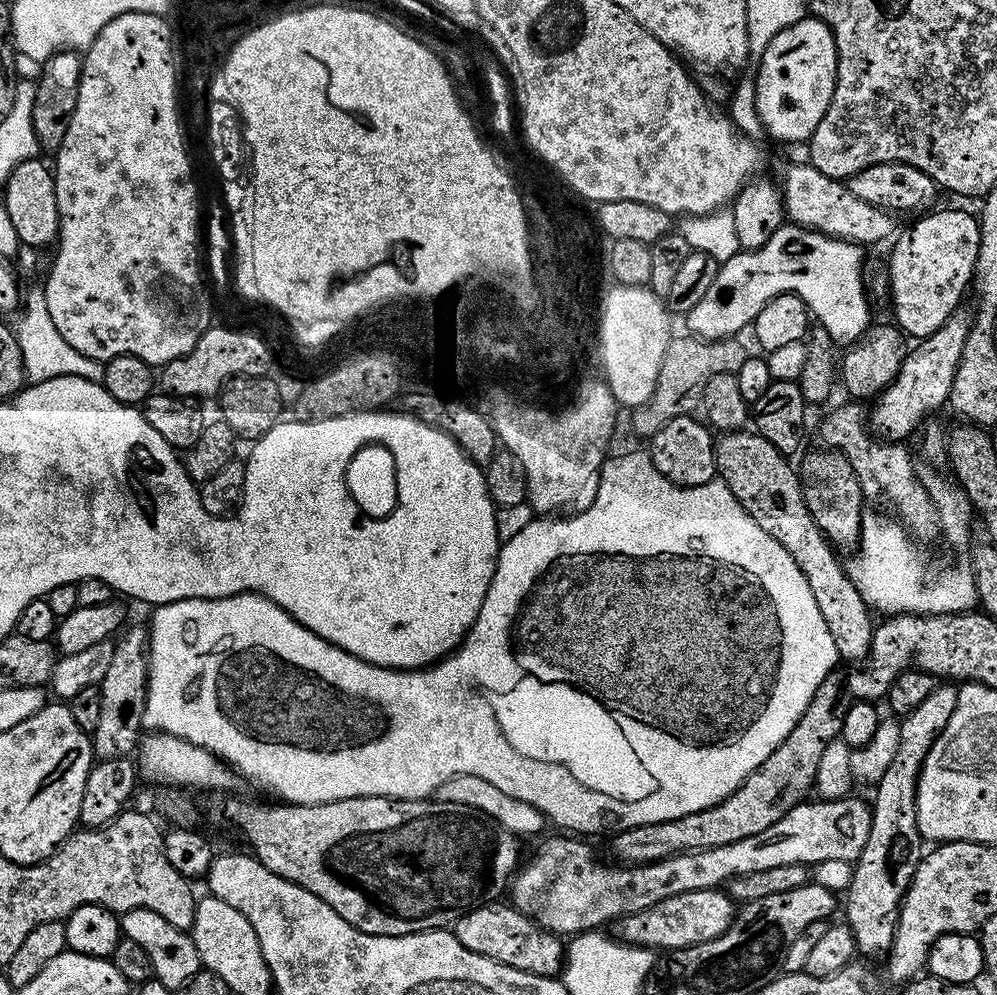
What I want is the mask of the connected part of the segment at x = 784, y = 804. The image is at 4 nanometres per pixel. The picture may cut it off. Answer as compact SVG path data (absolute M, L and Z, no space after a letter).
M830 671L826 678L822 678L822 686L814 690L814 698L810 698L810 706L806 706L794 730L786 734L778 750L774 750L774 754L770 754L762 766L755 768L725 800L682 818L625 828L609 839L612 840L608 844L608 852L612 855L609 857L625 866L631 866L665 860L667 856L676 856L679 852L730 846L730 842L742 842L742 838L754 838L754 834L762 834L762 830L774 826L778 818L790 814L794 806L805 803L815 789L822 753L832 740L839 737L842 718L846 718L848 704L836 704L836 675L835 671Z

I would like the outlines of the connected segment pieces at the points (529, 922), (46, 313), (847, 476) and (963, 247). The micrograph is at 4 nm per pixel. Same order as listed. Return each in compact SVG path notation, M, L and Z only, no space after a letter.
M504 902L483 904L465 916L459 916L454 925L454 934L458 942L466 946L466 950L474 950L474 954L494 958L506 966L514 966L514 970L556 978L561 975L566 963L566 948L561 937L555 932L547 932L532 917L523 916L516 908Z
M36 290L29 296L27 293L19 316L20 321L14 324L14 331L24 355L24 371L29 381L49 380L59 376L84 376L87 380L103 381L104 364L78 354L78 350L74 350L74 346L70 346L70 342L66 342L58 330L54 330L54 322L50 322L50 310L46 310L43 291Z
M816 446L813 452L806 452L799 457L801 460L798 463L806 510L810 510L816 525L837 549L855 549L860 542L860 527L866 511L866 501L858 482L858 474L854 474L854 466L850 466L848 459L834 448Z
M932 212L916 220L900 237L891 241L892 253L888 256L888 282L892 286L892 312L901 333L923 338L934 334L950 318L954 309L961 307L964 291L969 291L972 272L976 268L980 245L980 222L968 212Z

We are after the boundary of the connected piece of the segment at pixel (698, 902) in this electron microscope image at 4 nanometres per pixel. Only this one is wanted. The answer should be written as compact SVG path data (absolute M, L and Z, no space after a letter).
M720 888L694 890L686 894L674 894L674 898L666 898L638 914L630 914L619 921L619 935L623 943L635 944L637 948L653 950L675 950L688 948L692 944L710 942L710 938L718 938L732 924L732 917L738 911L727 891Z

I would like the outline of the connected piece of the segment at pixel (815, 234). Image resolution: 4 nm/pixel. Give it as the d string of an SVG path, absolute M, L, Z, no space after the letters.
M785 222L778 230L774 230L774 234L770 234L770 238L761 248L741 250L721 263L706 298L702 298L702 302L698 302L694 310L686 313L687 331L702 340L727 340L735 337L740 334L736 332L742 331L743 328L745 331L751 325L758 310L766 306L770 298L789 292L802 298L815 323L821 324L837 345L847 346L853 340L860 339L870 327L868 292L864 289L864 252L865 249L853 241L842 240L838 236L807 226Z

